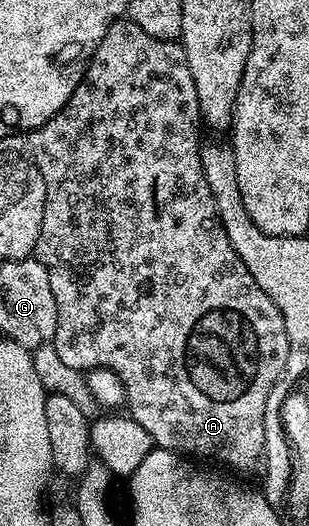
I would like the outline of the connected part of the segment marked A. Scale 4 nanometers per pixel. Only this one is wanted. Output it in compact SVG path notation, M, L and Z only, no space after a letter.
M126 16L111 24L108 32L104 32L98 47L85 63L84 76L80 80L80 84L72 92L70 99L64 104L64 108L60 112L56 112L56 116L52 116L52 120L48 120L37 130L29 131L28 134L30 154L34 157L36 168L40 168L40 176L44 176L44 188L46 189L46 203L44 204L42 227L38 233L36 258L47 269L48 278L51 280L52 293L56 300L56 312L58 313L58 327L56 328L52 345L65 364L83 372L92 369L111 369L112 372L116 373L120 380L123 381L126 389L125 405L128 409L130 408L128 410L129 417L134 418L136 424L140 424L140 428L144 428L144 432L148 432L152 436L155 447L172 450L183 456L199 454L202 458L219 458L224 465L231 466L234 470L254 470L257 466L259 469L263 465L266 456L264 408L268 404L268 396L272 392L272 388L277 384L279 376L286 368L290 341L288 340L288 332L284 328L284 316L280 316L280 308L276 308L276 304L272 304L272 300L264 292L264 288L260 288L260 284L256 284L256 280L252 280L251 273L244 266L244 261L240 260L240 256L233 251L232 245L229 244L228 236L225 235L224 228L221 226L220 216L217 215L212 192L209 191L208 183L204 178L204 169L201 168L198 126L200 127L200 115L198 113L198 101L196 100L196 86L192 80L192 72L188 68L188 60L186 59L186 53L182 50L181 41L148 36L148 32L144 32L144 28L140 28L140 24L130 21L129 17Z

